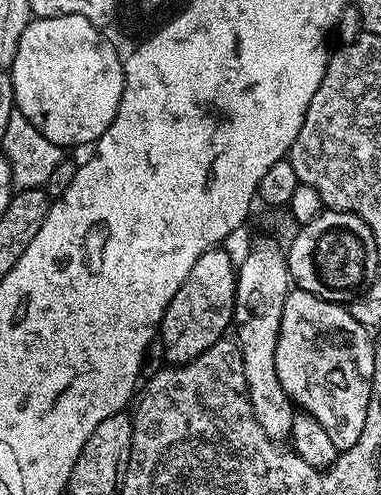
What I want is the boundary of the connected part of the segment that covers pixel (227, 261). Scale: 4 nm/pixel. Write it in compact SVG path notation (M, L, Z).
M225 248L209 249L188 271L188 279L180 283L180 291L172 295L172 303L164 311L164 319L160 326L160 342L171 366L177 367L196 359L212 343L223 340L227 336L226 328L231 328L234 320L234 296L238 275L236 263Z

